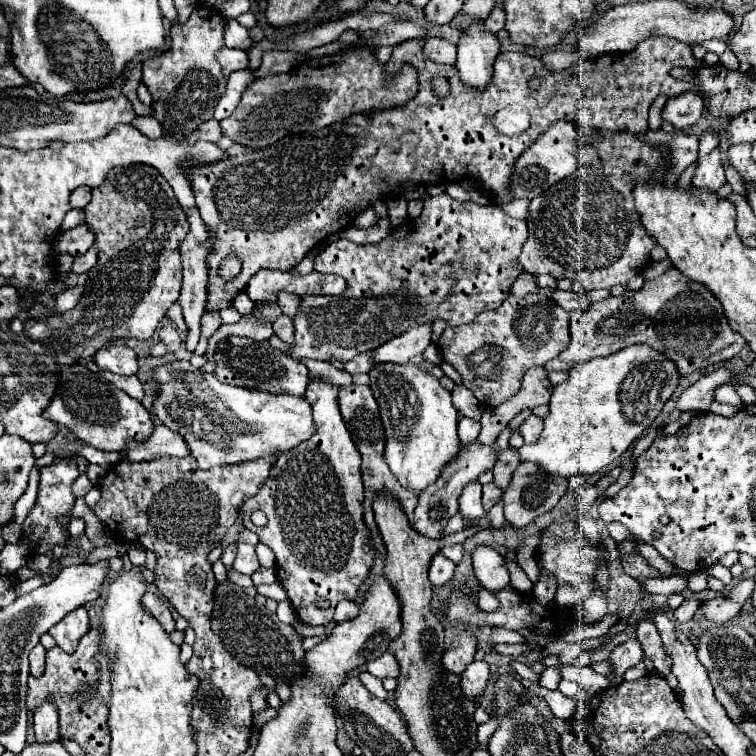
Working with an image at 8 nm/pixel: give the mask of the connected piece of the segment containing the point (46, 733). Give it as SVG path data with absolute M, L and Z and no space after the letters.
M47 698L33 716L35 722L35 738L37 742L53 742L59 738L59 722L57 722L57 706L53 706L53 698Z

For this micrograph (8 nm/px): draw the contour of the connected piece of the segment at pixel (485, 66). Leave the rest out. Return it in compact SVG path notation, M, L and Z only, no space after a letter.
M481 22L463 32L457 44L457 70L461 82L475 90L485 90L493 78L493 62L499 54L495 34L483 32Z

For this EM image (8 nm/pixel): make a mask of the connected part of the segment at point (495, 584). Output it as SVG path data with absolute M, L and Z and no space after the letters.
M477 546L473 550L473 570L483 588L499 592L509 586L509 570L505 558L491 546Z

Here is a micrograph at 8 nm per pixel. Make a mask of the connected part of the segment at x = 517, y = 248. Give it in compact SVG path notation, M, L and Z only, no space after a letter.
M439 194L439 196L427 196L425 198L425 206L423 212L417 220L409 220L403 224L403 228L395 228L387 238L383 238L377 244L371 244L371 250L367 246L359 246L353 244L351 240L339 238L331 244L327 244L327 248L323 252L319 252L314 259L314 270L321 273L339 274L347 280L347 290L341 296L301 296L301 304L297 314L293 316L293 326L295 326L295 340L291 344L291 356L301 360L301 358L309 358L309 360L339 360L339 362L349 362L351 358L355 358L357 354L365 352L365 350L375 350L377 346L385 344L387 340L391 340L393 336L401 334L405 328L415 326L419 322L433 322L437 318L443 318L447 324L451 326L461 326L461 324L469 324L473 322L473 318L485 310L495 310L497 306L501 306L501 302L509 296L509 288L515 282L515 278L523 272L523 268L519 266L517 258L521 254L521 248L527 240L527 222L519 220L519 218L511 218L509 214L505 214L497 204L475 204L475 202L459 202L455 198L451 198L449 194Z

